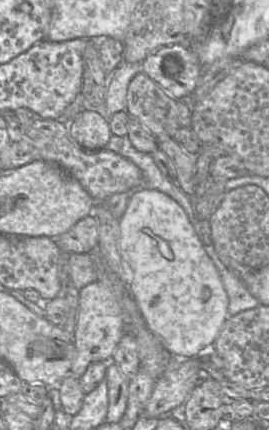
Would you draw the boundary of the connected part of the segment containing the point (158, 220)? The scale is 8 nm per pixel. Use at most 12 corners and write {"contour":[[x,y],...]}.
{"contour":[[132,191],[120,256],[171,355],[210,349],[229,317],[184,209]]}

